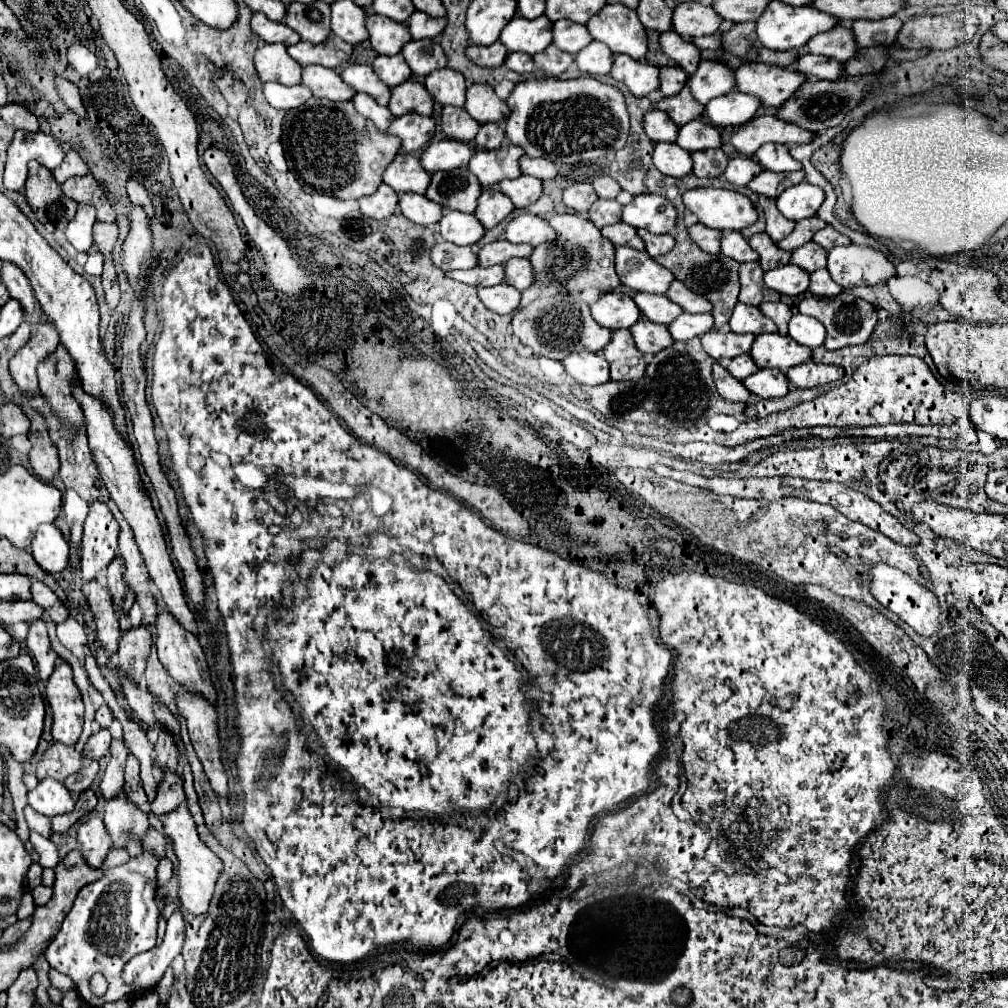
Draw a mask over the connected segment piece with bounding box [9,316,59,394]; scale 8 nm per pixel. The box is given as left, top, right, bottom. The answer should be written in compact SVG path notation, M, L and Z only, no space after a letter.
M43 316L41 324L33 332L31 340L9 362L9 372L21 392L39 394L37 366L39 366L39 362L49 358L51 352L55 352L57 344L59 344L59 334Z

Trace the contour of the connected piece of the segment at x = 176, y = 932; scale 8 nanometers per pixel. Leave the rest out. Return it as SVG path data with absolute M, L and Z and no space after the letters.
M177 908L177 912L167 920L167 932L163 942L153 950L131 958L123 970L123 980L133 986L135 996L153 990L161 982L165 970L181 954L183 938L185 938L185 922L181 910Z

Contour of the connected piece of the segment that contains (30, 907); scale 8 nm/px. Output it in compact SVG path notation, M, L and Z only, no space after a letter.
M25 892L23 894L23 898L21 898L21 906L19 906L19 910L17 910L17 918L21 920L21 918L27 918L27 916L31 916L33 914L33 910L35 910L35 902L33 902L33 896L31 896L31 892Z

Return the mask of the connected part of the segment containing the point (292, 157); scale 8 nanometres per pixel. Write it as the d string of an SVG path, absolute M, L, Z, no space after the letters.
M311 98L285 114L281 144L289 170L307 194L327 194L345 200L373 194L381 184L385 166L401 146L399 138L379 132L369 120L359 116L351 102L321 98Z

